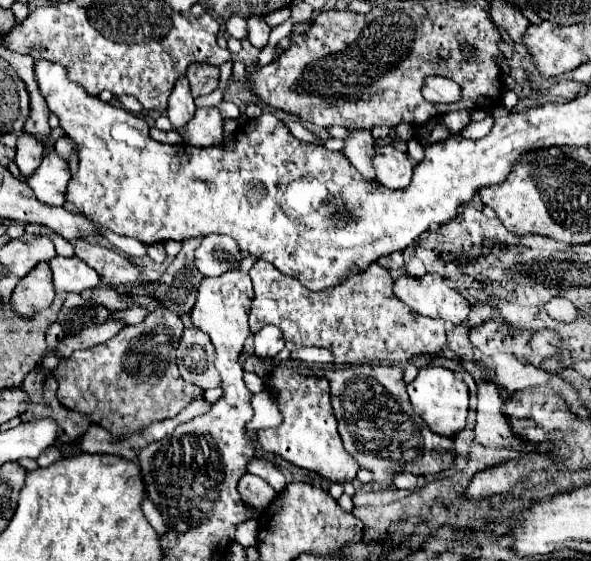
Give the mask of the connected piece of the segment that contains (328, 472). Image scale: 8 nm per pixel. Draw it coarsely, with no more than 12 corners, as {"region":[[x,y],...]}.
{"region":[[280,365],[270,379],[284,423],[256,433],[266,453],[338,483],[344,451],[328,379]]}

